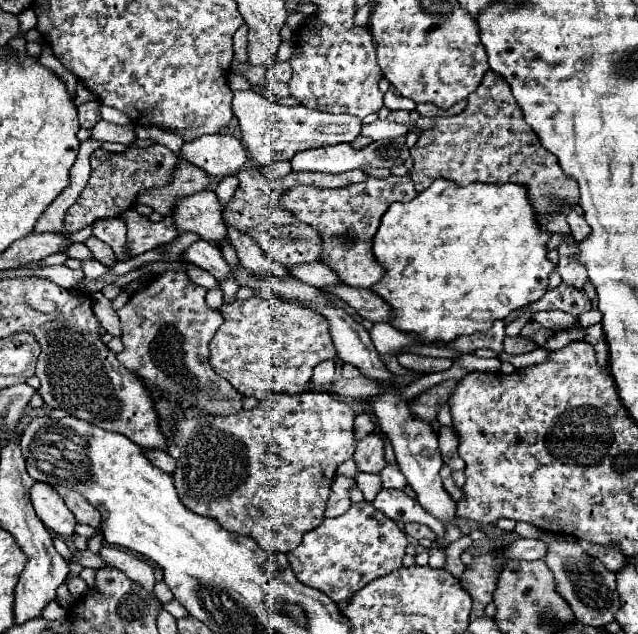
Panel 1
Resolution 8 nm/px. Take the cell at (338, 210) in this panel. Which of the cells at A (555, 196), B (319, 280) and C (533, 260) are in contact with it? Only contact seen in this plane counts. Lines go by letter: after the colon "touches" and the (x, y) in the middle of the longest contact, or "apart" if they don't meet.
A: touches (413, 183)
B: touches (333, 271)
C: touches (376, 232)

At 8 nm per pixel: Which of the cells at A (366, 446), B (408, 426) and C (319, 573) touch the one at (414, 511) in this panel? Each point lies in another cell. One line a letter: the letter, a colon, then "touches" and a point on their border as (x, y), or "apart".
A: apart
B: touches (434, 516)
C: touches (385, 514)

